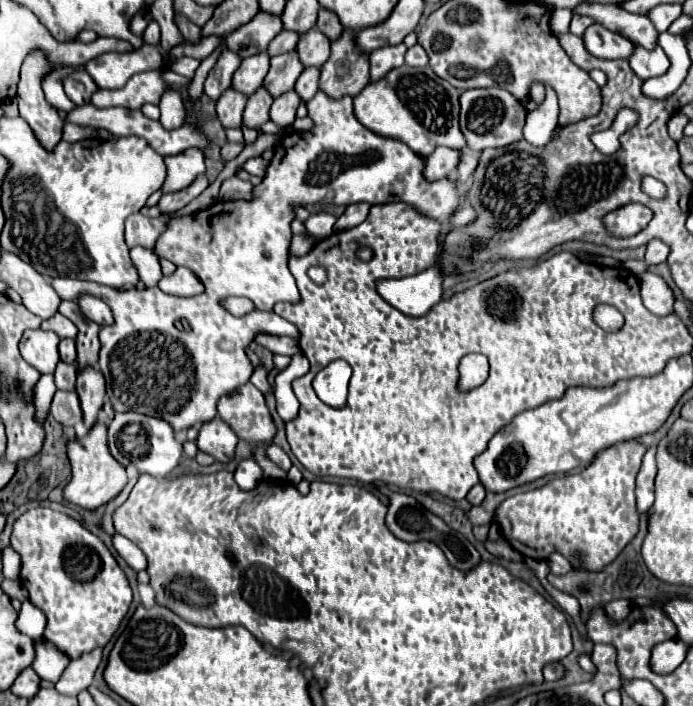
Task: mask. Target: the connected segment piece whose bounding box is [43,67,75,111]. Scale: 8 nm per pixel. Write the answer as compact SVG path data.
M63 67L59 71L53 71L49 73L45 79L43 79L43 93L45 93L45 99L49 105L53 105L55 109L61 109L61 111L71 111L75 107L73 101L69 101L69 97L65 95L63 91L63 85L61 85L61 77L65 77L71 73L71 67Z

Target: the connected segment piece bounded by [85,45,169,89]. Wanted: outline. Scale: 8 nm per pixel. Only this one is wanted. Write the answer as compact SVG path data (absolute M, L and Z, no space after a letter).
M143 45L131 53L101 53L85 63L85 71L93 77L99 89L119 89L135 73L163 69L167 59L169 55L163 47Z

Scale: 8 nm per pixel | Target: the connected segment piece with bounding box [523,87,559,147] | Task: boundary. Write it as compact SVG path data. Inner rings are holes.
M549 87L547 97L541 103L541 107L527 113L527 123L525 123L525 129L523 129L525 139L535 147L549 143L551 133L557 127L557 117L559 117L557 97L555 97L553 89Z

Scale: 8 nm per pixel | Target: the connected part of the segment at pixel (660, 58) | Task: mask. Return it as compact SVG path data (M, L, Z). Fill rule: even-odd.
M635 47L635 53L629 57L629 65L639 79L649 79L649 77L663 75L669 69L669 59L661 47L653 51Z

